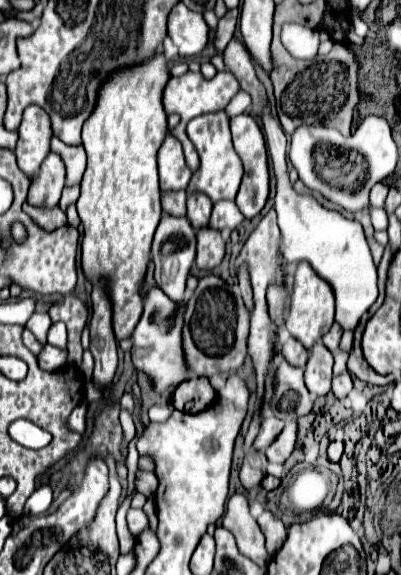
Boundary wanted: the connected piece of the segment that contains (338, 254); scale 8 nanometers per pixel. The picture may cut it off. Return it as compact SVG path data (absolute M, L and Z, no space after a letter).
M269 109L263 117L263 131L267 139L267 151L273 163L277 193L275 193L275 211L279 217L279 229L283 239L283 255L289 263L309 261L311 267L333 285L335 293L335 321L353 331L361 319L361 315L375 303L377 289L377 267L373 263L369 245L365 241L363 229L357 221L345 219L339 211L331 211L321 207L311 195L299 195L293 189L287 173L287 137L277 119L271 117Z

